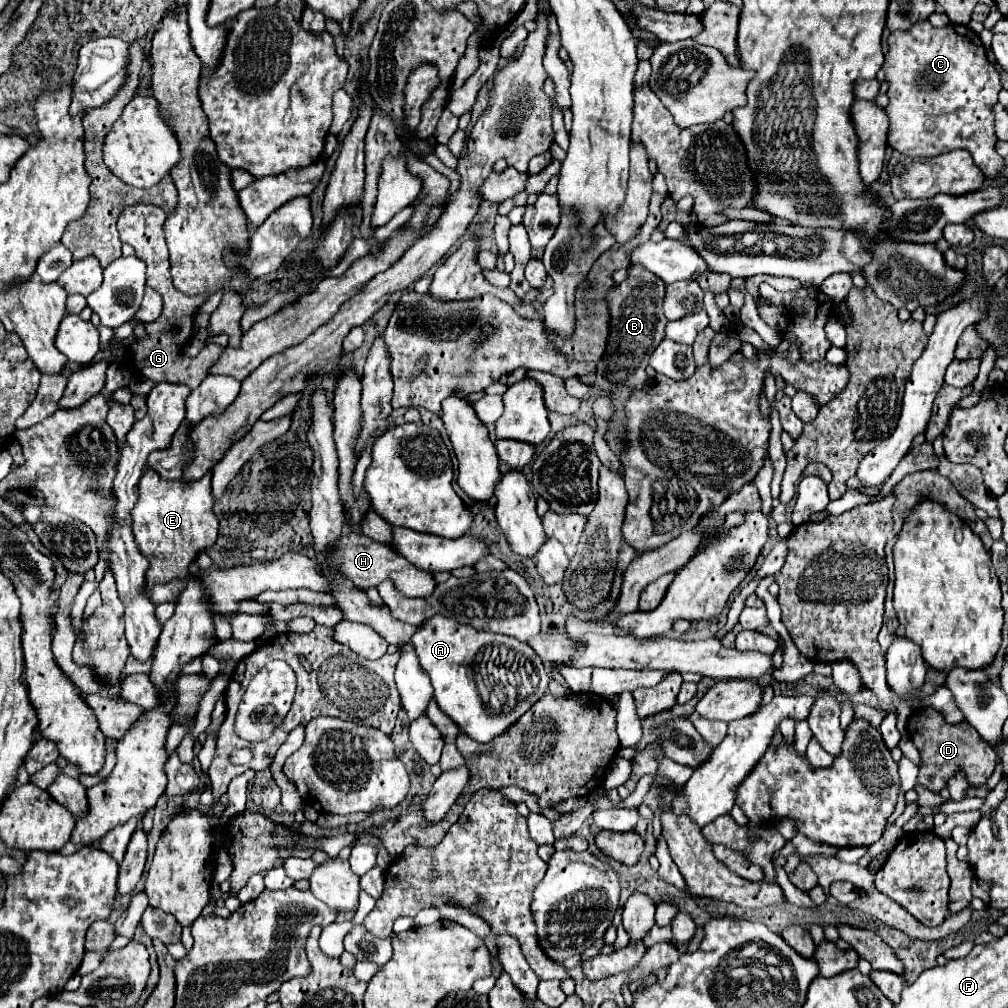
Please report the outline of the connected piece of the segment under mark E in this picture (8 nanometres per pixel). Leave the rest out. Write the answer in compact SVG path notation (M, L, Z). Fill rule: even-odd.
M145 471L139 481L139 501L133 509L133 533L135 541L143 555L149 559L149 569L145 573L149 587L153 583L167 583L169 579L181 579L181 575L189 575L189 565L197 559L203 549L209 549L217 541L219 521L213 513L213 497L211 497L211 475L205 475L199 481L183 483L183 481L163 481L155 471Z

